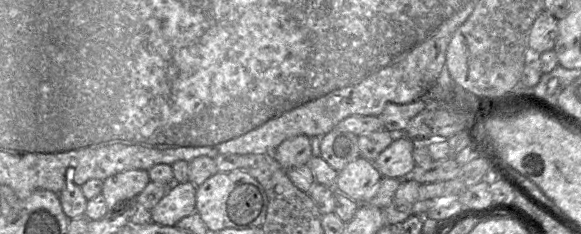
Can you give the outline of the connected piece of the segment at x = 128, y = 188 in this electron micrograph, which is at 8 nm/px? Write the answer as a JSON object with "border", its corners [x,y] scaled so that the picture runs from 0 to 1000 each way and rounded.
{"border":[[[231,722],[201,739],[177,774],[176,838],[189,902],[203,902],[205,880],[217,880],[250,808],[258,778],[251,726]]]}

